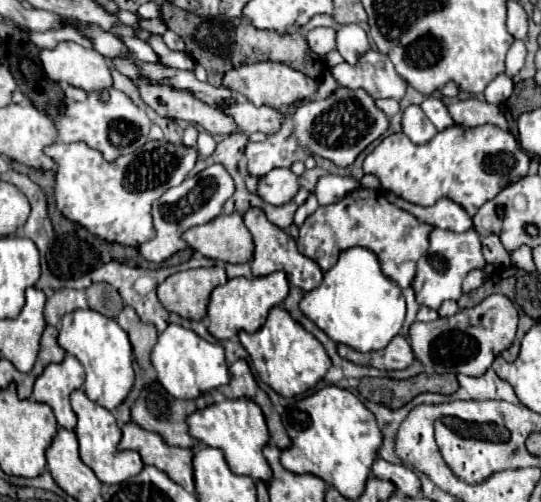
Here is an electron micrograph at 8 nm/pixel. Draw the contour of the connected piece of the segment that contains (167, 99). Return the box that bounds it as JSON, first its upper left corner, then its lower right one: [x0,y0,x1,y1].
[108,57,238,135]

